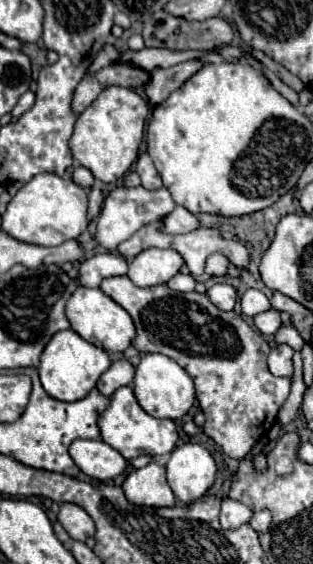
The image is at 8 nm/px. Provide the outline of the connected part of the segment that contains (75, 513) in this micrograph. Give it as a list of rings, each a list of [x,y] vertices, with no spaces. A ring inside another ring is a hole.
[[[61,504],[57,518],[73,540],[85,542],[87,538],[91,538],[95,534],[93,518],[77,504]]]

